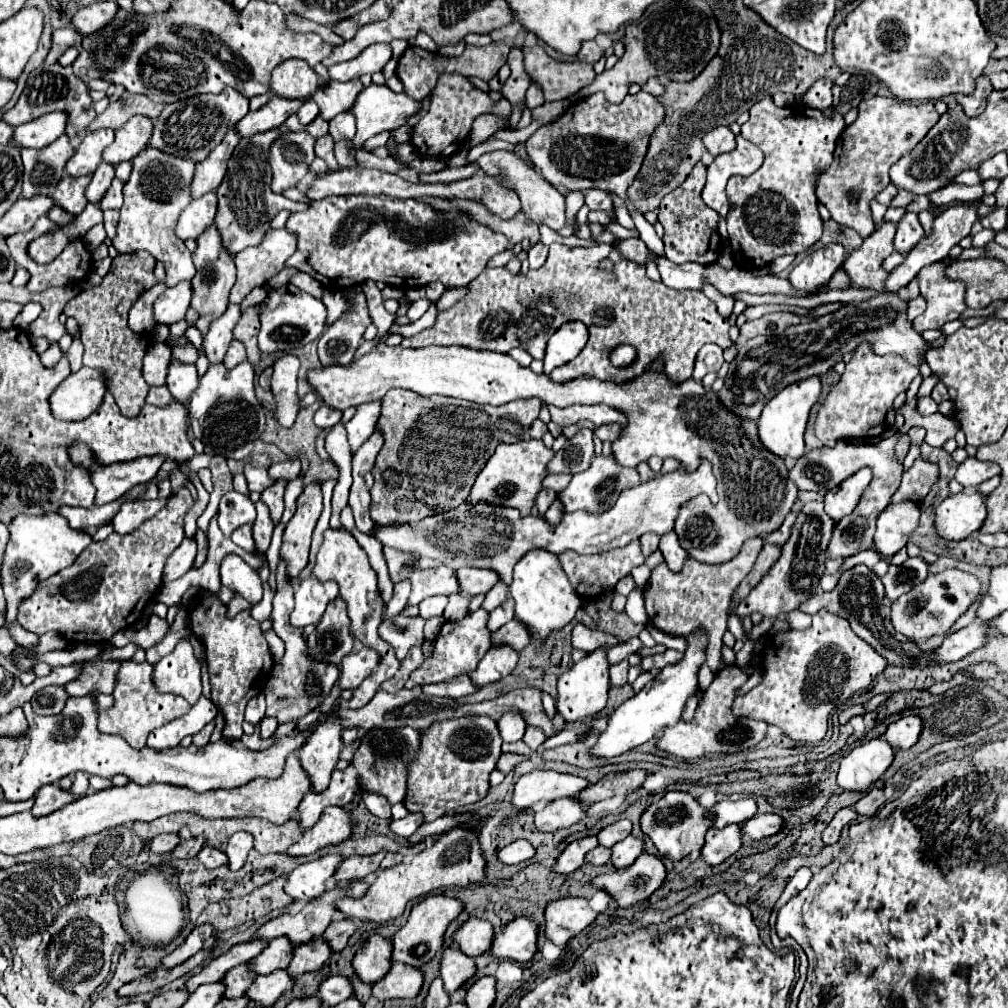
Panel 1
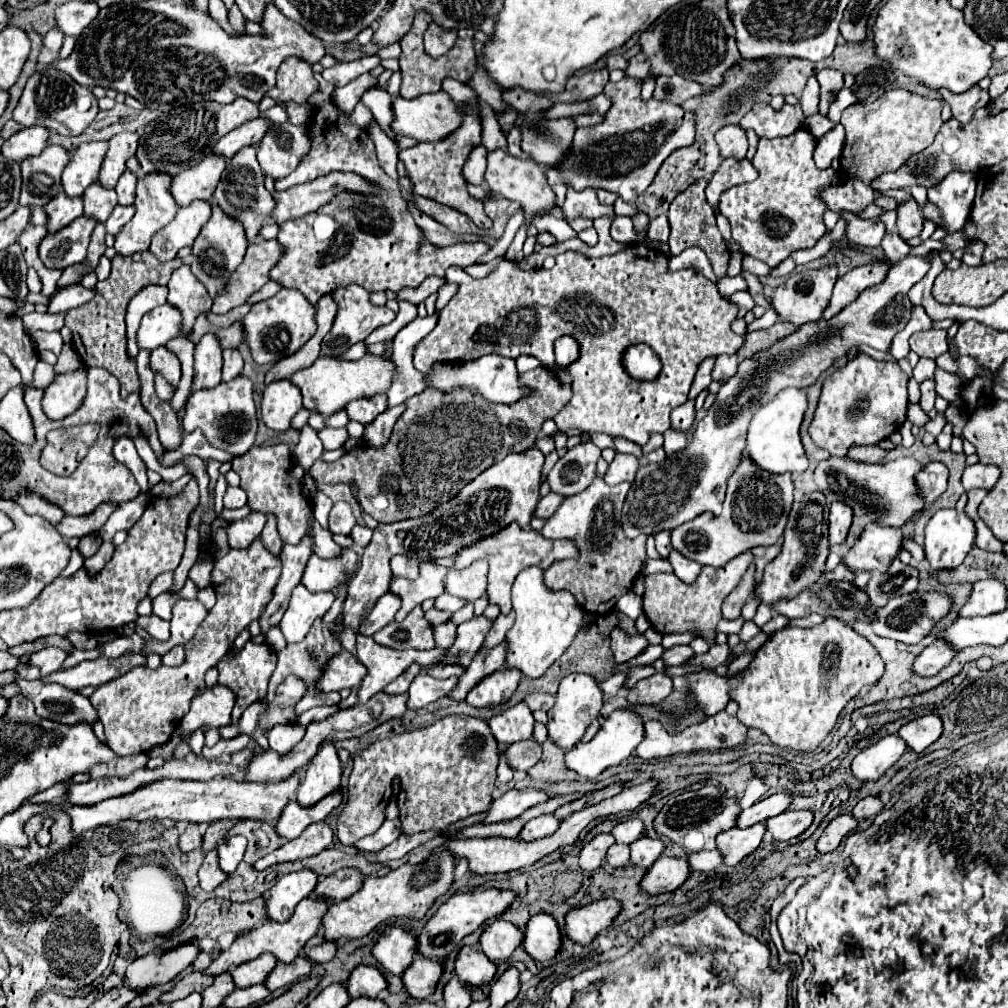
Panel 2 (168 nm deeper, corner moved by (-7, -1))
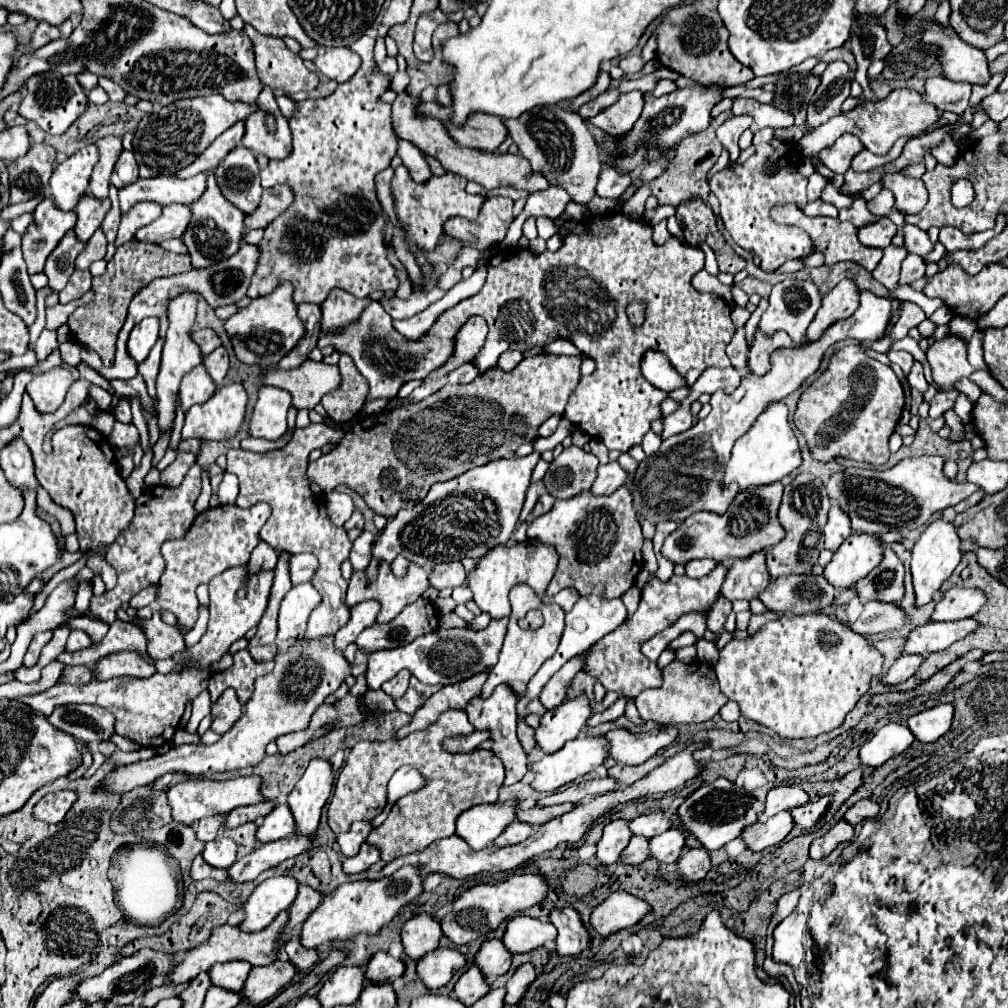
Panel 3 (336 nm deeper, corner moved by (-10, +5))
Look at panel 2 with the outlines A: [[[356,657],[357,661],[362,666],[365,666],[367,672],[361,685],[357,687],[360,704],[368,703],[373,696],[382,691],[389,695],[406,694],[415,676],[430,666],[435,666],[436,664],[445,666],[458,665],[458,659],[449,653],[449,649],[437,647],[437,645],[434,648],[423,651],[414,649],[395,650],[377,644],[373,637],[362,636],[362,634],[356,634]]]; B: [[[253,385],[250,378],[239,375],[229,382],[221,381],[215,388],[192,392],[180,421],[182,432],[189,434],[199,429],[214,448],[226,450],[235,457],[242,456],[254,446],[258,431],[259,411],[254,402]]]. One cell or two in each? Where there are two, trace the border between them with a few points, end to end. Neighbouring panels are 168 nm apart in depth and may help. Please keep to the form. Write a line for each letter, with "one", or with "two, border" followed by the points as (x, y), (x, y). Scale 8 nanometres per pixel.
A: two, border (422, 669), (415, 662), (411, 663), (384, 690)
B: one

